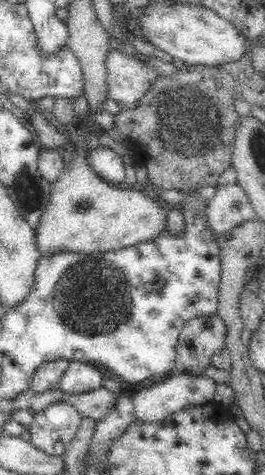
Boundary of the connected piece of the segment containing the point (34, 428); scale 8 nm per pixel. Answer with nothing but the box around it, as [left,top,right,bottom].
[30,402,81,457]

